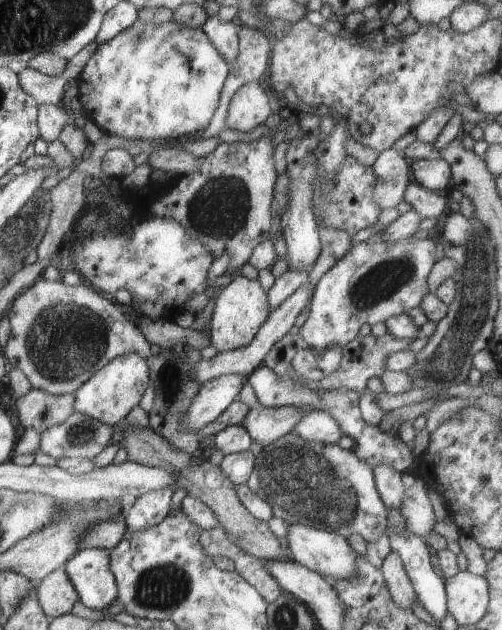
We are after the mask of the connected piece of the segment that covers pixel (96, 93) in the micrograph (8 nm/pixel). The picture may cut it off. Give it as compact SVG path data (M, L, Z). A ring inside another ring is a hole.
M139 19L136 20L134 26L126 28L116 38L108 40L105 44L100 44L96 52L92 54L86 69L77 80L79 108L88 120L92 120L108 135L117 135L129 140L158 140L158 138L176 138L178 140L184 138L187 142L192 142L194 136L198 136L202 130L206 130L208 124L212 122L212 118L214 118L214 114L218 111L218 106L221 104L223 88L230 74L230 66L228 66L226 58L222 56L220 48L210 40L210 36L206 36L203 28L191 28L173 19L164 22L164 24L158 24L158 26L150 24L150 22L142 22Z

